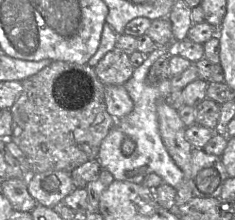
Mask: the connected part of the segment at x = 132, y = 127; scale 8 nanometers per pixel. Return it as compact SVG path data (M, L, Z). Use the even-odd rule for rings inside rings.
M175 42L169 45L157 45L146 55L143 63L136 67L131 78L124 84L126 91L131 97L134 108L132 112L123 118L116 120L114 126L103 139L97 160L102 169L109 171L115 180L141 184L144 177L149 173L156 173L163 182L175 188L182 183L184 173L169 155L159 131L157 104L159 100L167 100L171 88L171 79L166 79L159 85L147 84L147 74L154 62L163 54L175 52ZM125 137L130 137L136 143L136 148L130 156L123 155L121 145Z

